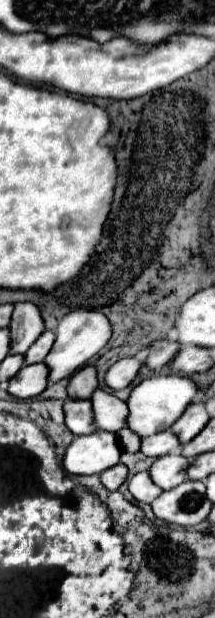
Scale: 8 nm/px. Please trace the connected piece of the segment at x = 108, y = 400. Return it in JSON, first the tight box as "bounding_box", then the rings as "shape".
{"bounding_box":[91,389,129,433],"shape":[[[97,389],[91,397],[91,403],[93,403],[95,425],[99,429],[117,433],[119,429],[125,427],[125,419],[129,415],[129,409],[119,397],[115,397],[113,393],[107,393],[103,389]]]}

